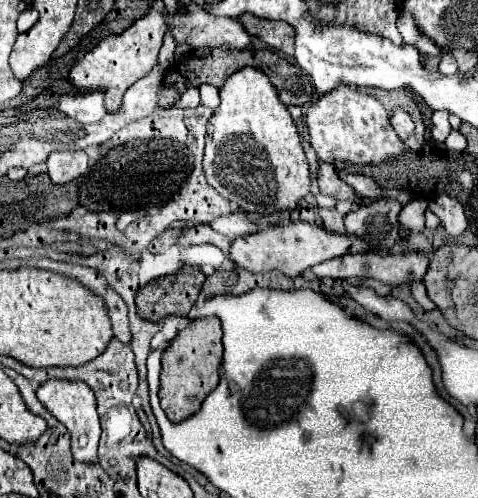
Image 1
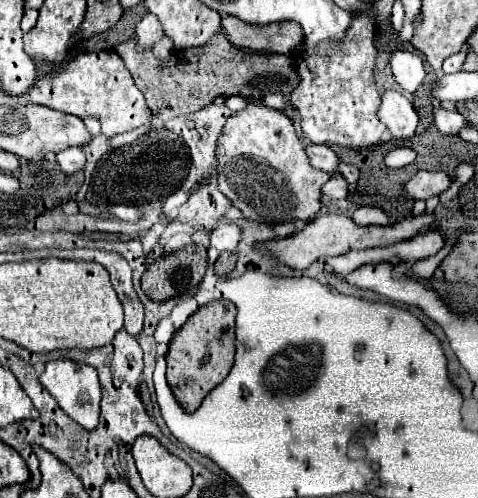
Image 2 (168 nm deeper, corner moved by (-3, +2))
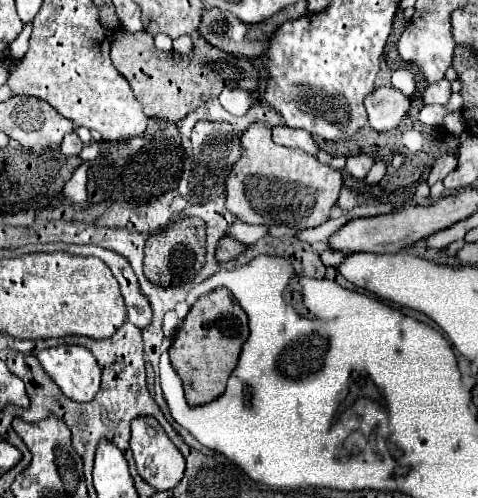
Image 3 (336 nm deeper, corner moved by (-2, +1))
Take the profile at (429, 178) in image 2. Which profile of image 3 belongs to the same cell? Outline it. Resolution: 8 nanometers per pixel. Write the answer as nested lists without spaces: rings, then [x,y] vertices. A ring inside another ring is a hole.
[[[444,155],[444,157],[440,157],[440,159],[434,163],[434,167],[432,167],[430,177],[428,177],[426,183],[432,187],[436,181],[442,181],[454,167],[456,167],[456,157],[454,157],[454,155]]]

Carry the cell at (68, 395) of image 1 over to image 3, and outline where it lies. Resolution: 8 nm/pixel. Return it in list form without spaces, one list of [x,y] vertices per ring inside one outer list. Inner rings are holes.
[[[60,345],[44,349],[36,357],[46,375],[68,399],[86,403],[96,397],[100,389],[100,367],[88,349],[78,345]]]

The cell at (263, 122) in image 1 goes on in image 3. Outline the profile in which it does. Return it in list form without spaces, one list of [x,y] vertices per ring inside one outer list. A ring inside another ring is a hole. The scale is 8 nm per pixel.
[[[260,121],[252,123],[240,135],[240,145],[242,155],[226,179],[226,207],[232,215],[244,223],[276,221],[262,225],[286,225],[292,229],[316,227],[328,219],[342,187],[342,175],[338,171],[304,151],[276,145],[272,141],[272,129]]]

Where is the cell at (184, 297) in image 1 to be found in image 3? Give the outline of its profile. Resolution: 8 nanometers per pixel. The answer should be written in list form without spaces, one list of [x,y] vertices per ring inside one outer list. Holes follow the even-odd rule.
[[[196,217],[182,219],[172,227],[166,227],[162,233],[152,235],[146,241],[144,253],[144,275],[150,283],[158,287],[178,287],[194,279],[194,275],[202,269],[206,255],[206,233],[204,221]]]

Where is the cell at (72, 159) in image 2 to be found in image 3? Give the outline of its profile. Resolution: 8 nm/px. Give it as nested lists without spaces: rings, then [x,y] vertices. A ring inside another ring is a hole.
[[[70,133],[70,135],[66,135],[66,139],[62,141],[60,151],[62,151],[66,157],[78,157],[80,151],[82,151],[82,141],[78,139],[76,133]]]

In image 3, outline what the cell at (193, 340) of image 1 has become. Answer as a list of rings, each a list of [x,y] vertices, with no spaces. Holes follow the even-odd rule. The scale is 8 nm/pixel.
[[[226,287],[200,297],[192,305],[170,347],[170,363],[182,379],[188,405],[198,407],[222,395],[228,377],[238,363],[240,349],[246,337],[248,337],[246,313],[240,309],[238,301]]]

